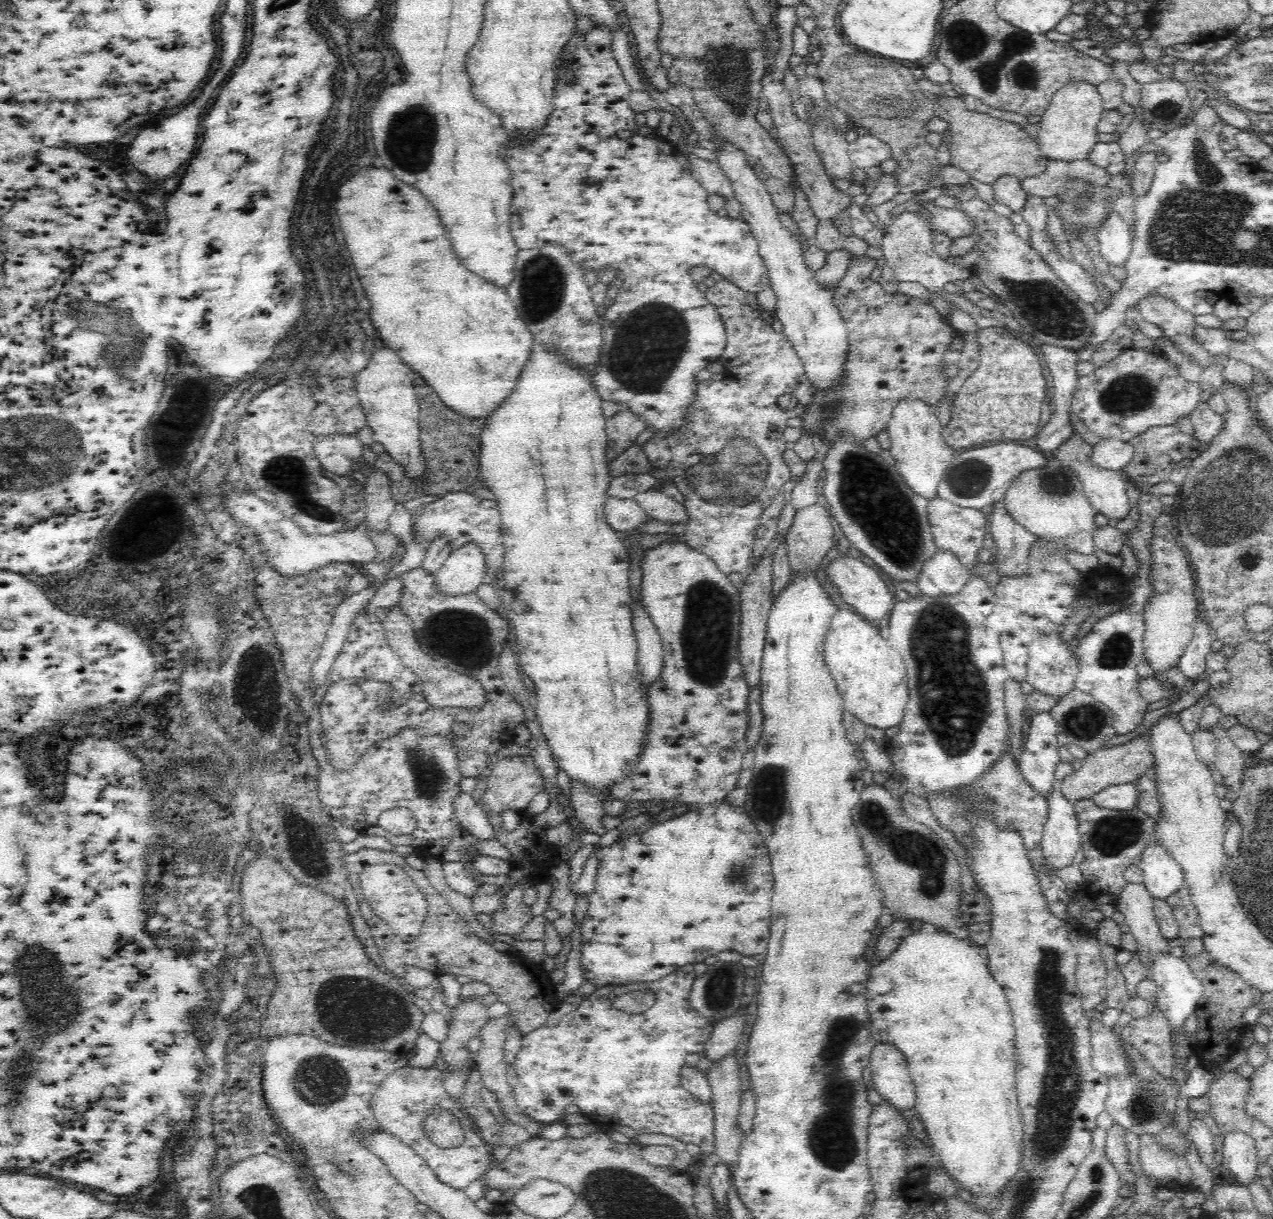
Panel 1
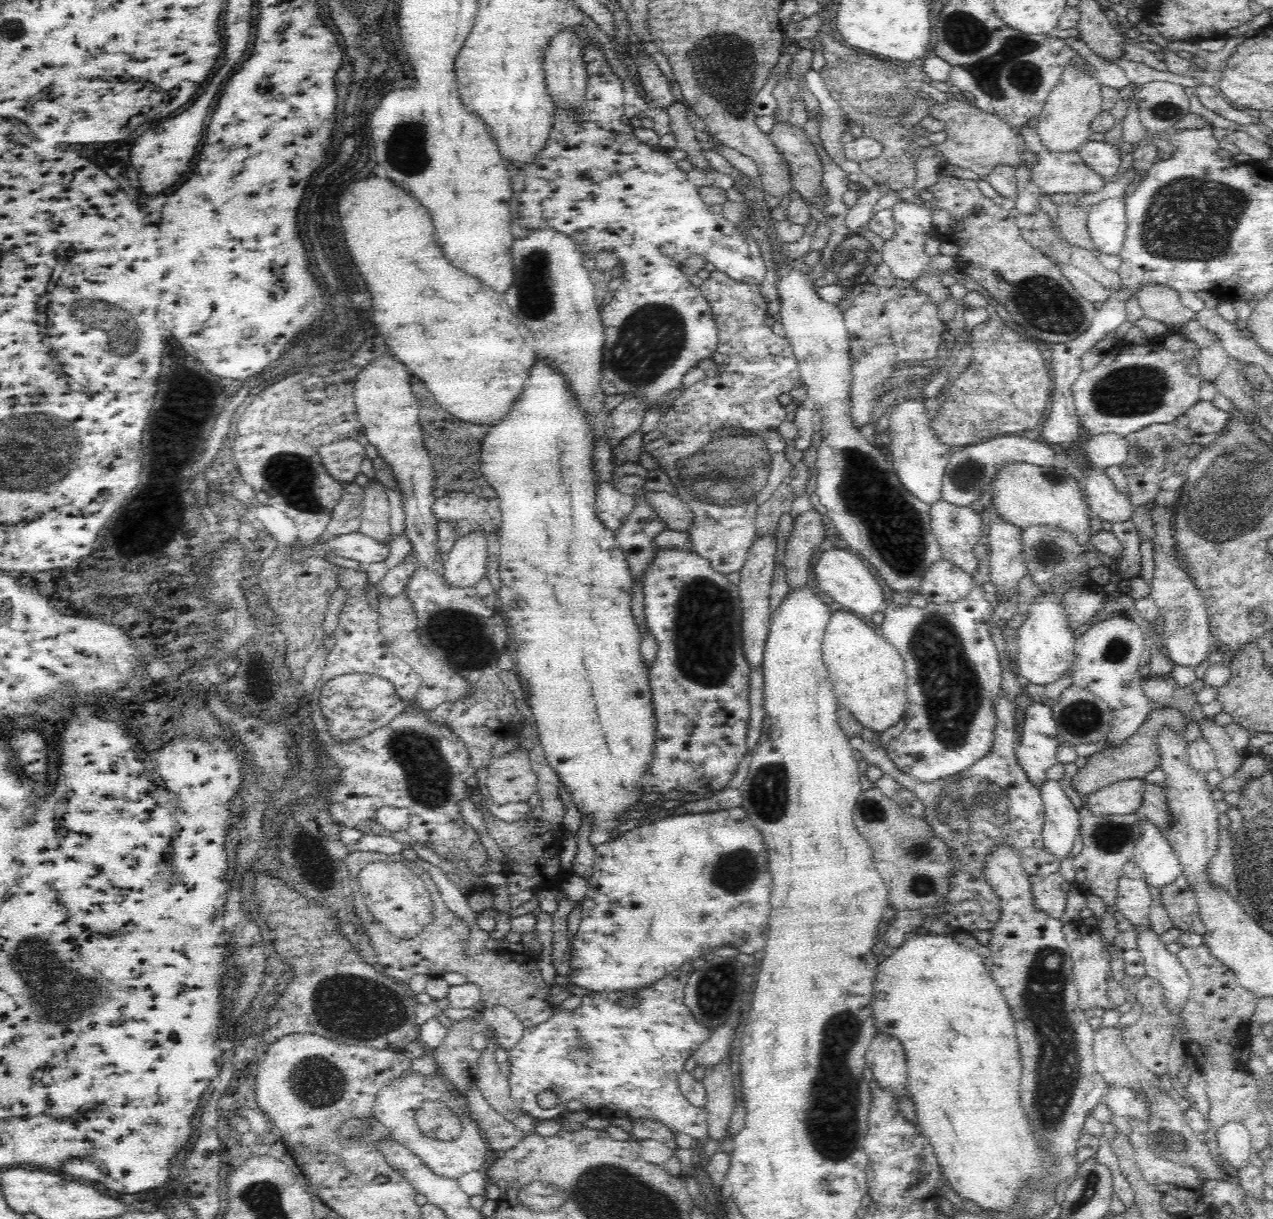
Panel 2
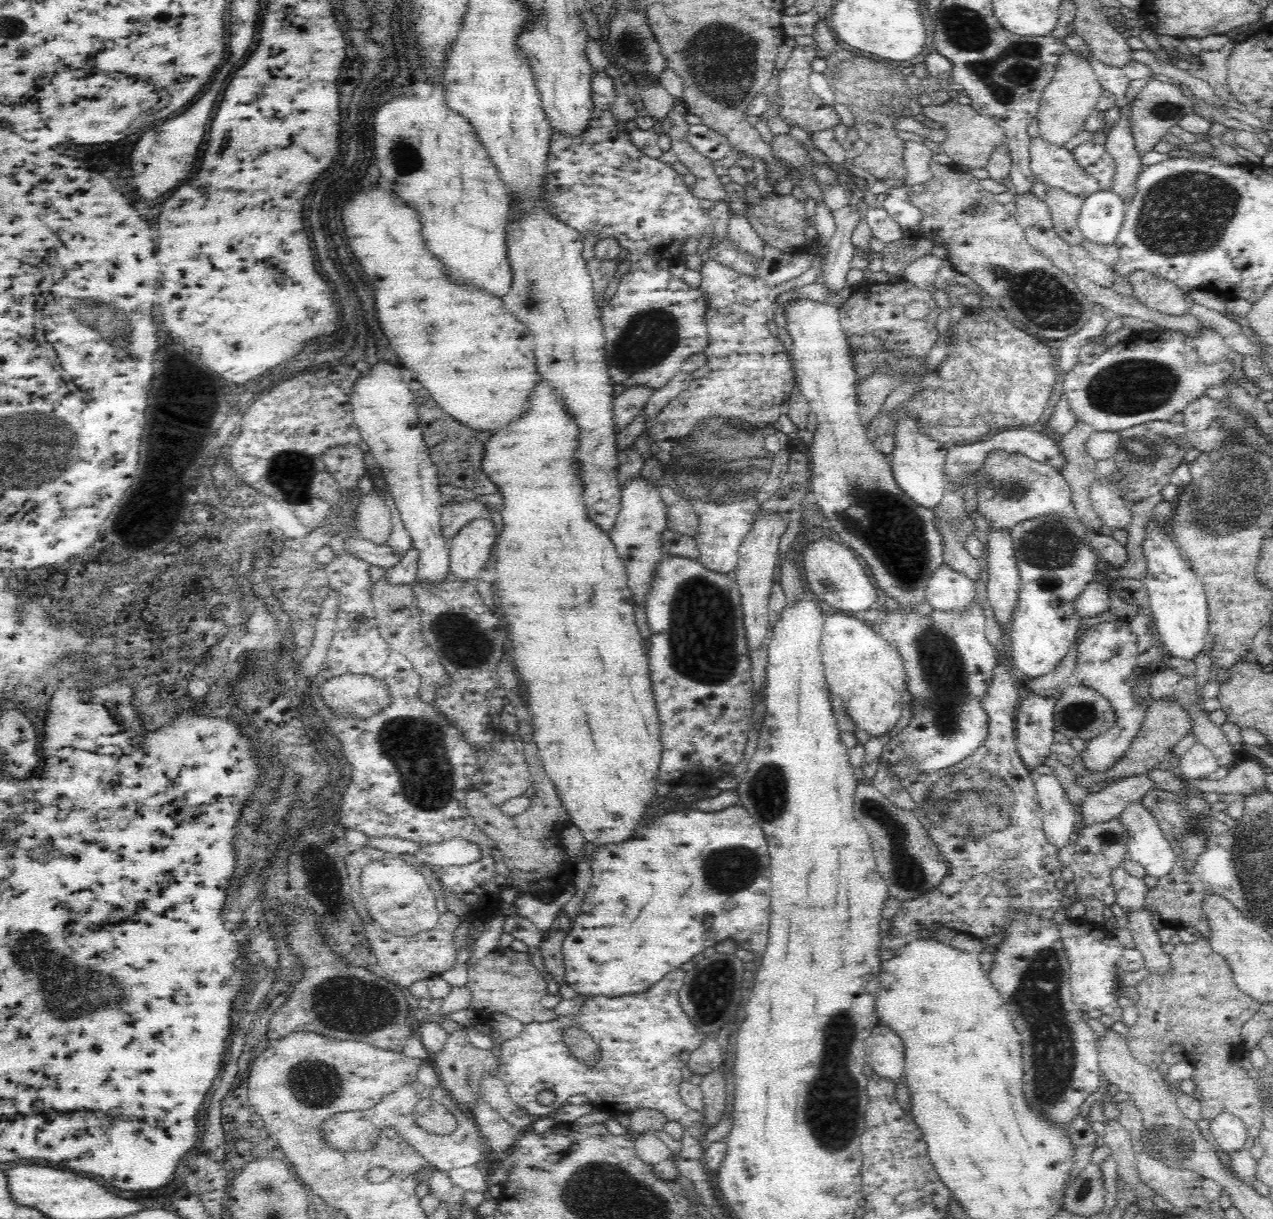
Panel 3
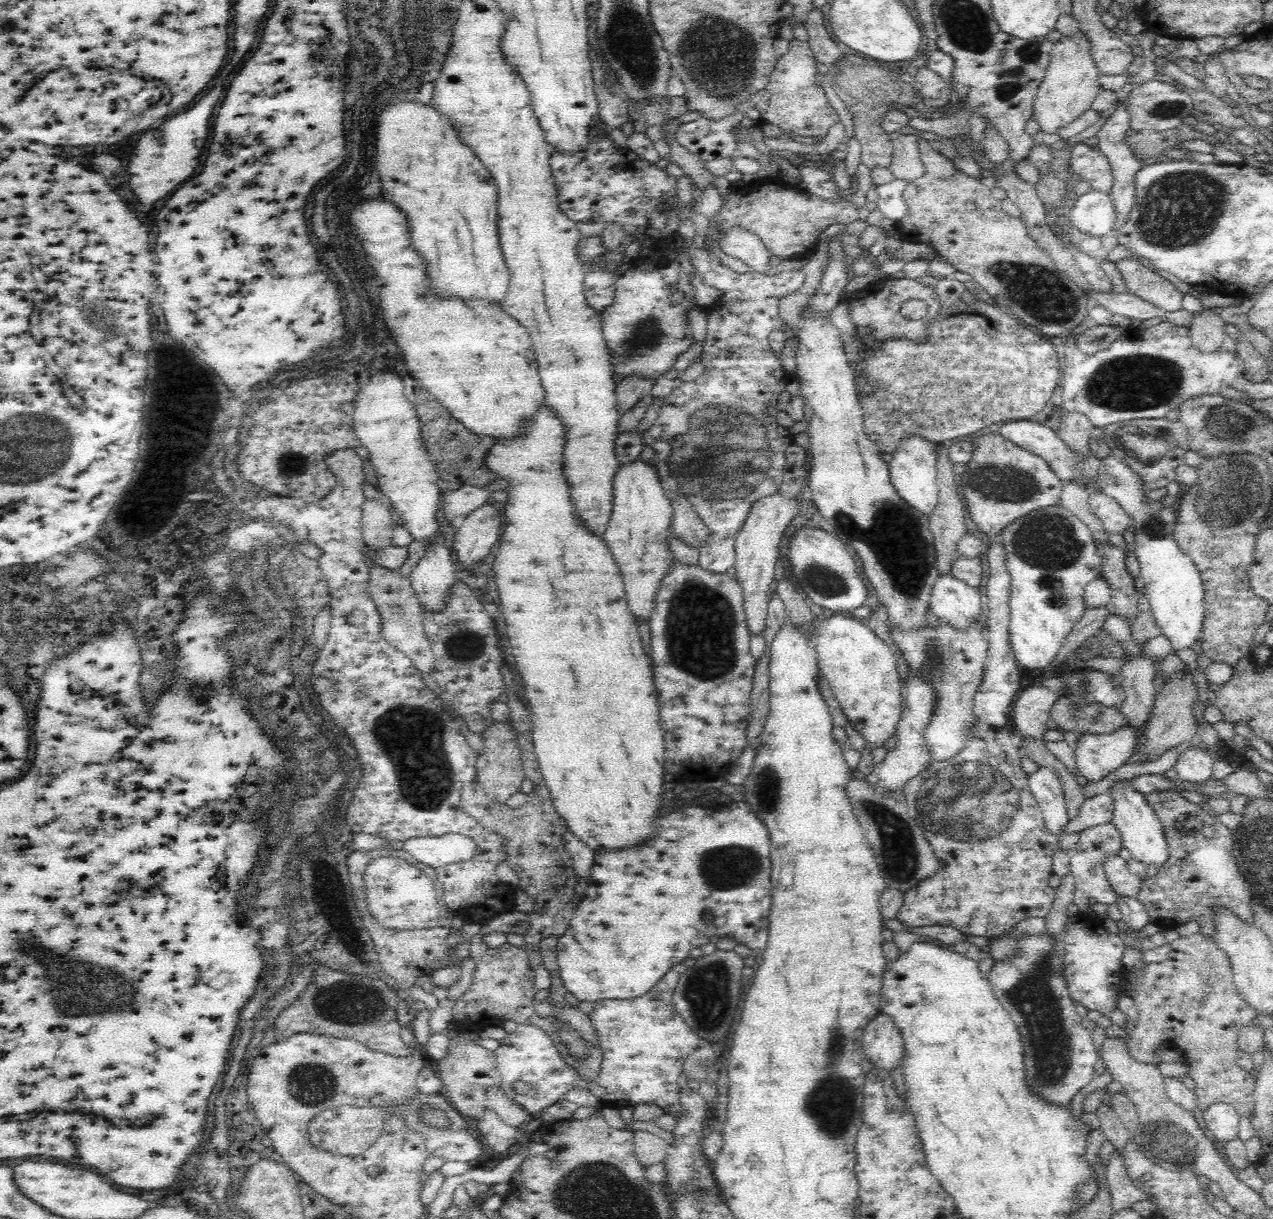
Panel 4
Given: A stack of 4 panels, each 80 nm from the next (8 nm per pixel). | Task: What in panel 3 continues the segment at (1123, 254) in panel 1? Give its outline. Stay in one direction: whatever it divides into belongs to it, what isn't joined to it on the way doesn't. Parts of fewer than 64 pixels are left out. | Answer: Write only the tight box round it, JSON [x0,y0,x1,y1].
[1078,189,1127,248]

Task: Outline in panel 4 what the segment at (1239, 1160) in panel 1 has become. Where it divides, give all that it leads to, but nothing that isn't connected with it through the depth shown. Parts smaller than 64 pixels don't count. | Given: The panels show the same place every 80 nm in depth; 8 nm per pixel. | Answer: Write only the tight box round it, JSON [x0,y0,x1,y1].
[1203,1104,1240,1144]

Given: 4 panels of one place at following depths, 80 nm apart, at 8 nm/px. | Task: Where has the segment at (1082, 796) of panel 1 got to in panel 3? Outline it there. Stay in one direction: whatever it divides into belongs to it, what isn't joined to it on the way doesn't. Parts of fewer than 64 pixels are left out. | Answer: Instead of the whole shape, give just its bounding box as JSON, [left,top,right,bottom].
[1076,699,1191,792]

